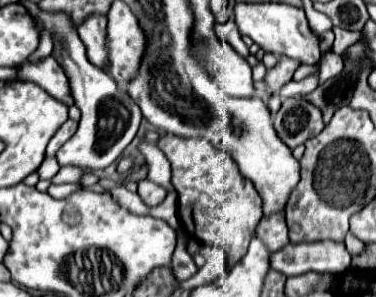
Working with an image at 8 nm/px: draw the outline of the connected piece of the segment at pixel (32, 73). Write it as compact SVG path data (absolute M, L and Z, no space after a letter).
M47 57L43 61L39 61L39 63L25 65L17 79L33 81L39 87L43 87L51 97L55 97L57 101L61 101L61 103L65 103L69 107L73 105L73 97L71 97L71 89L69 89L69 79L65 77L65 73L59 67L59 63L55 61L55 57Z

